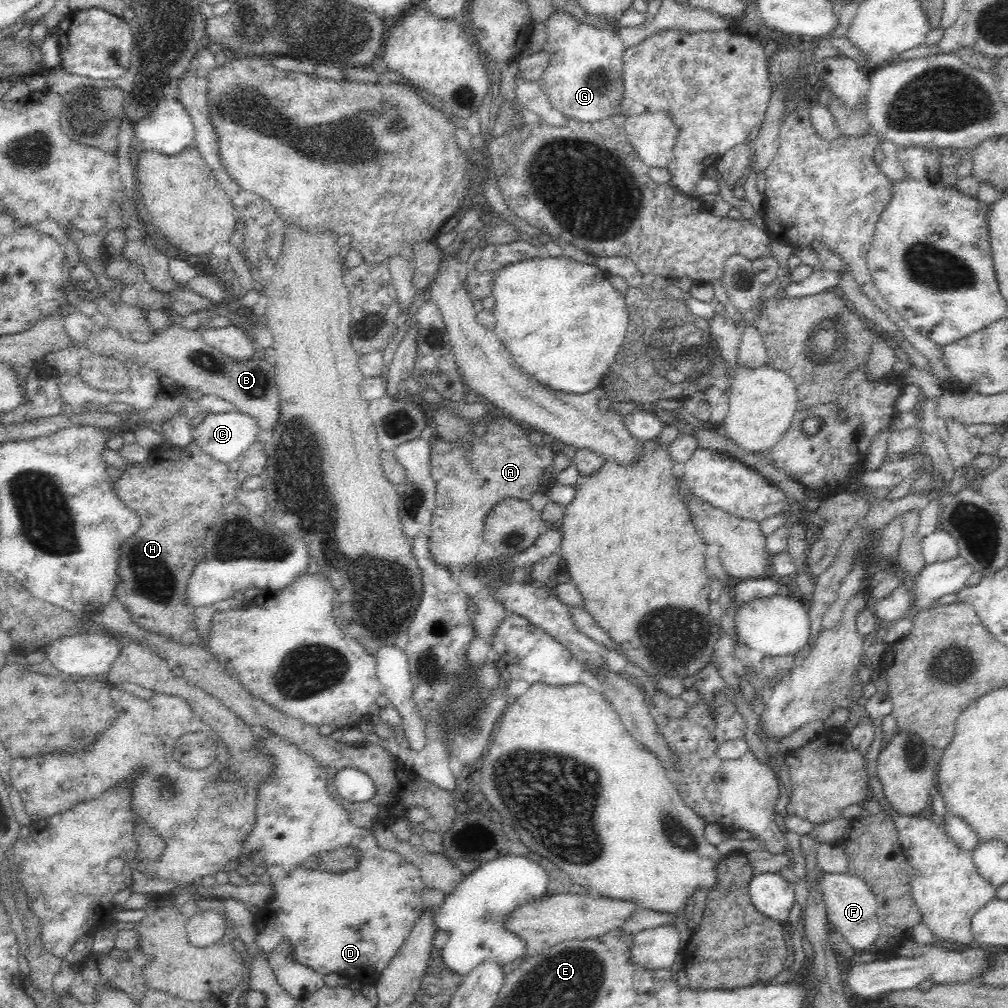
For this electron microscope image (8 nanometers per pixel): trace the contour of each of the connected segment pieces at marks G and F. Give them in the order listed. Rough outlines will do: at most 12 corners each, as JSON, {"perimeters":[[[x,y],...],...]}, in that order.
{"perimeters":[[[560,11],[545,21],[538,80],[565,117],[592,122],[622,100],[618,29]],[[825,873],[827,919],[856,952],[871,949],[882,910],[864,879]]]}

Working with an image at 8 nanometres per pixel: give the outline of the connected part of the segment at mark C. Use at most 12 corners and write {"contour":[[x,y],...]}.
{"contour":[[233,410],[199,417],[193,441],[229,463],[261,435]]}

